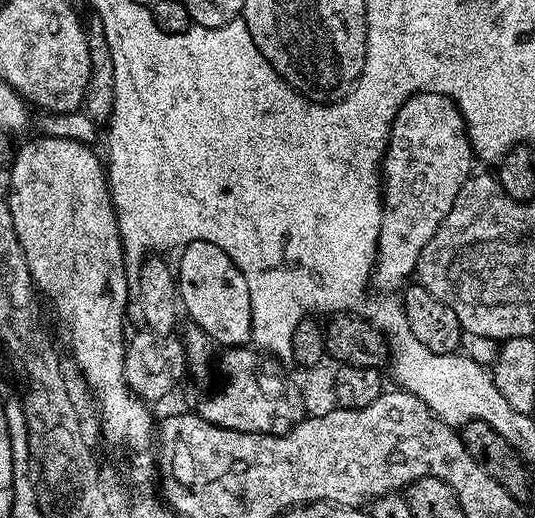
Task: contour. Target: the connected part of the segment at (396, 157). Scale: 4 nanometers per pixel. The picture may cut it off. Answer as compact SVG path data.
M419 92L415 96L410 96L399 107L399 112L391 123L387 151L383 154L381 165L383 213L379 245L375 251L374 287L387 288L383 290L395 290L391 289L395 287L398 289L408 279L406 276L410 277L414 273L421 250L425 250L429 238L437 234L437 226L441 226L445 214L453 210L453 202L457 202L461 186L465 186L465 182L473 175L471 160L473 161L473 153L471 140L467 136L467 123L463 120L458 106L449 97L436 92Z

